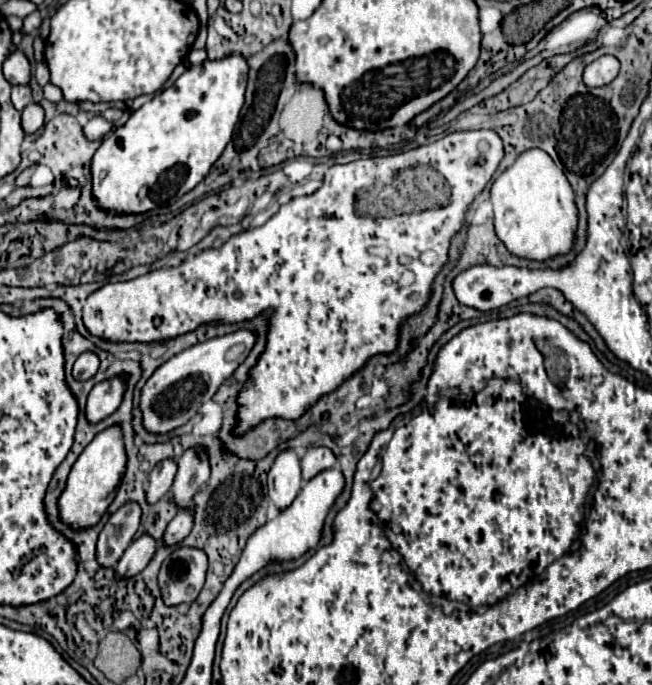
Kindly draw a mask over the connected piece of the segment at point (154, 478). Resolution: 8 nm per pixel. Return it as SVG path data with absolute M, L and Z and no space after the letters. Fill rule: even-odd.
M167 460L167 462L159 462L159 466L153 468L153 472L149 474L149 488L147 488L147 502L155 504L159 502L167 490L171 488L171 482L175 478L175 460Z

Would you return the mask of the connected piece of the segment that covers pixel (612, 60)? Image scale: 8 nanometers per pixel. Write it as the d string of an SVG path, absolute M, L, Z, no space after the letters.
M601 56L591 62L583 72L583 82L589 88L607 86L619 74L619 60L615 56Z

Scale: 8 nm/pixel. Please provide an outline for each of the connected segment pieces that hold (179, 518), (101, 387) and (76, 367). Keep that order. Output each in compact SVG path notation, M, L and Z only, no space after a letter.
M183 510L177 512L177 516L169 522L165 534L163 534L163 544L165 546L175 546L179 542L183 542L183 538L189 536L191 532L191 510L187 510L187 514L183 514Z
M111 378L105 382L99 382L93 386L93 390L87 396L87 404L85 404L85 418L89 424L97 424L103 418L111 416L123 398L125 392L125 378Z
M85 352L75 360L71 374L75 380L89 380L97 372L97 368L99 368L99 358L93 352Z

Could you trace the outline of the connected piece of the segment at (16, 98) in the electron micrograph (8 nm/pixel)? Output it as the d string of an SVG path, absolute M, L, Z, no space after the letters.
M13 86L13 90L11 90L11 102L21 112L31 102L31 88L29 86Z

